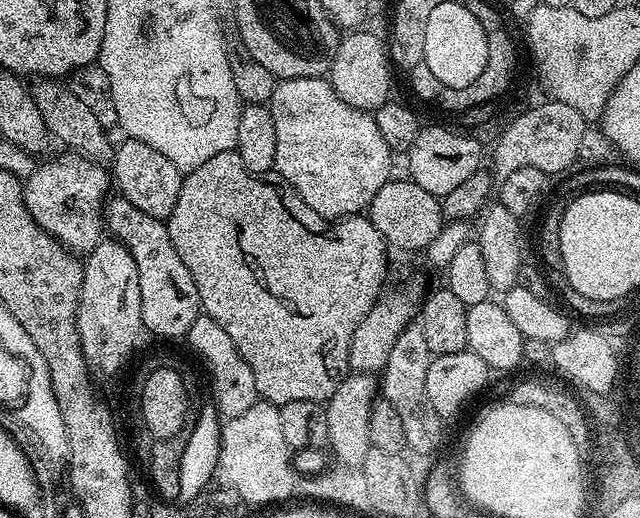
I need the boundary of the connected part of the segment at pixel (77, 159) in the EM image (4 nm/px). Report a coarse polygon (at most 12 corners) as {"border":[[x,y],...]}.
{"border":[[61,153],[24,180],[27,213],[78,257],[103,238],[100,162]]}

